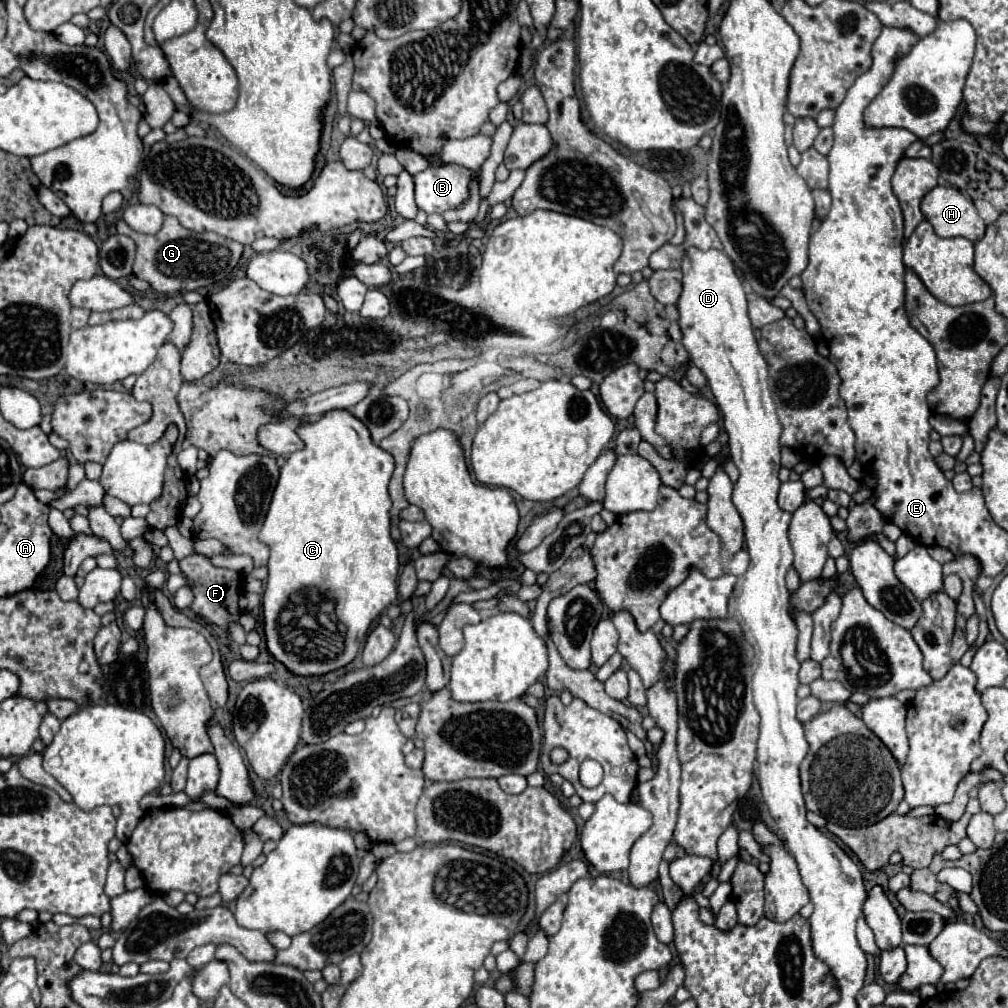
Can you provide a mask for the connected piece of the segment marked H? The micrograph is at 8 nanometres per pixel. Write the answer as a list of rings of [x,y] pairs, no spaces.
[[[937,186],[931,192],[927,192],[921,200],[921,212],[923,216],[931,222],[931,226],[935,228],[937,236],[941,238],[953,238],[953,236],[963,236],[971,242],[981,240],[981,236],[985,234],[985,222],[983,218],[977,214],[977,208],[973,204],[973,200],[965,198],[957,188],[953,186]]]

